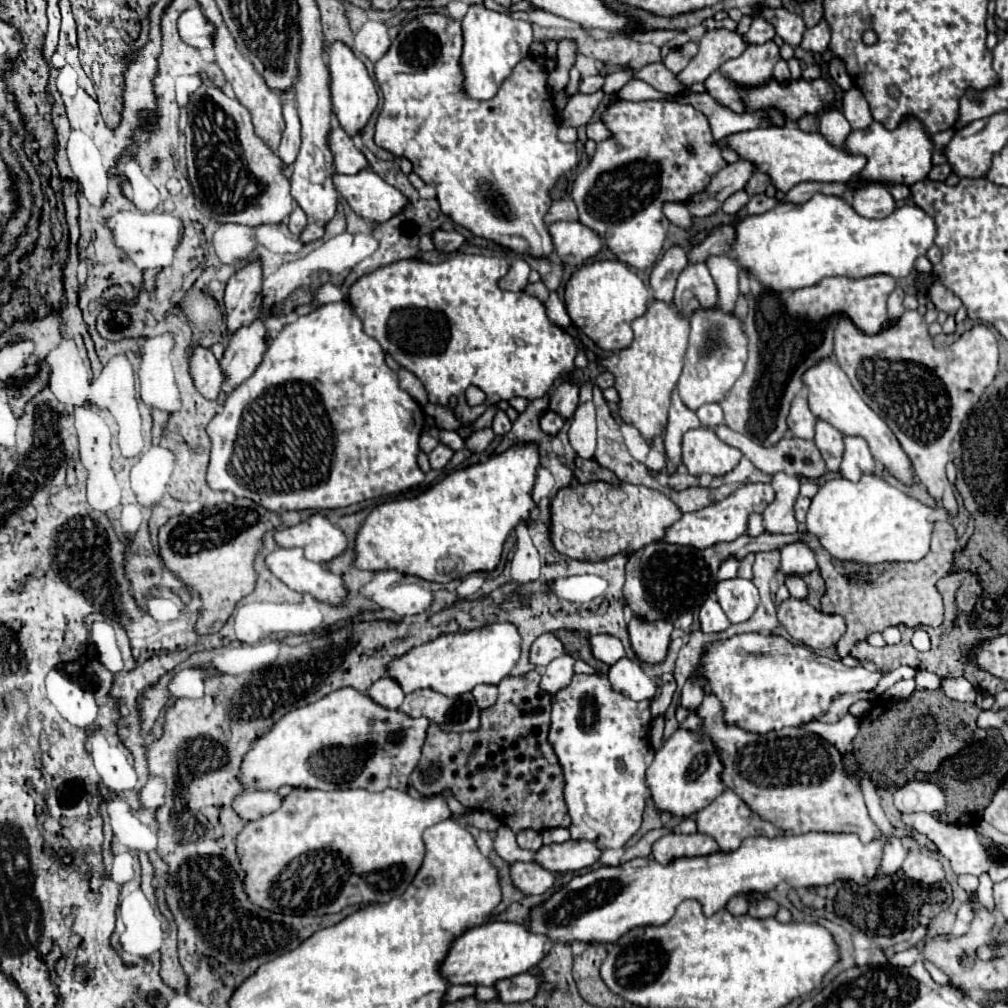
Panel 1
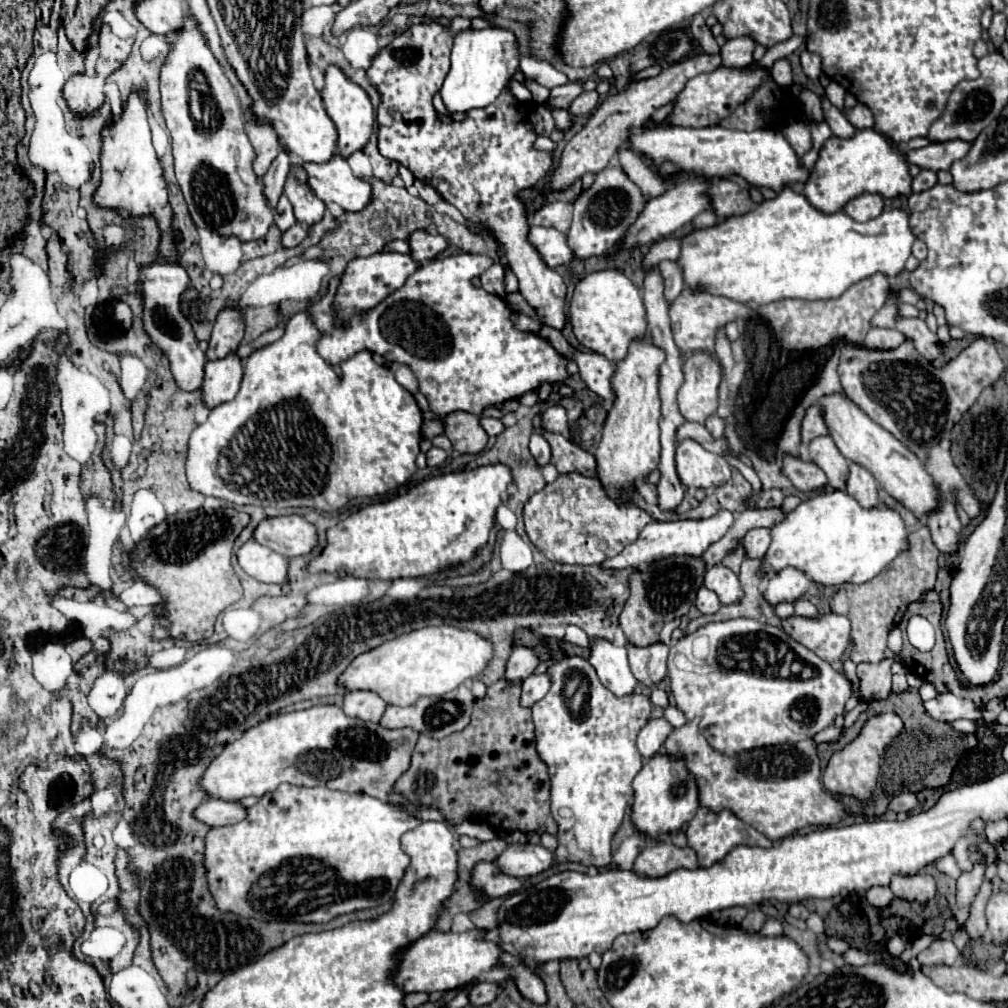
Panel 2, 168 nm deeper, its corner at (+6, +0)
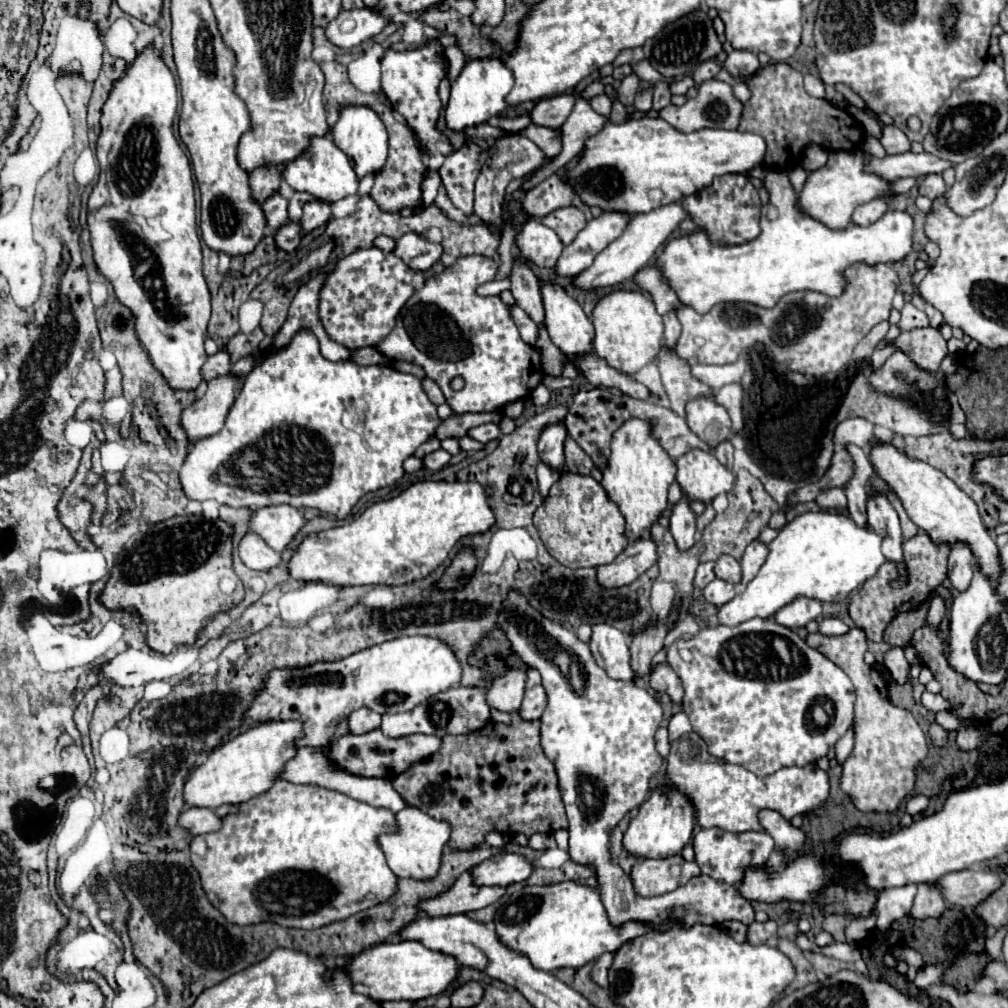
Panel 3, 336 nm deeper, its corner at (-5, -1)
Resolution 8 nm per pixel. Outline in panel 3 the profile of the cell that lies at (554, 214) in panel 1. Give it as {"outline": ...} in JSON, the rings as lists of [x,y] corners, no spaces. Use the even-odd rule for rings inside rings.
{"outline":[[[568,206],[568,208],[554,210],[548,216],[544,216],[542,222],[548,228],[552,228],[560,236],[560,240],[564,244],[570,244],[576,238],[576,234],[586,226],[584,212],[580,208],[576,208],[576,206]]]}

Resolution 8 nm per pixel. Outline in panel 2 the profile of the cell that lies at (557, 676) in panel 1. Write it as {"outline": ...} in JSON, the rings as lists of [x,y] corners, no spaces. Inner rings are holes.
{"outline":[[[545,673],[531,675],[521,683],[521,707],[533,707],[549,691],[549,677]]]}

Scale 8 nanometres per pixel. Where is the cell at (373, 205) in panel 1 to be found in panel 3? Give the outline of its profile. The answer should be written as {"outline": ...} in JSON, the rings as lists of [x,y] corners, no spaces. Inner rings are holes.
{"outline":[[[312,138],[310,148],[302,156],[298,156],[294,162],[286,164],[282,176],[294,190],[308,192],[324,202],[344,200],[346,196],[356,194],[360,184],[360,178],[356,176],[350,164],[350,158],[330,138]]]}

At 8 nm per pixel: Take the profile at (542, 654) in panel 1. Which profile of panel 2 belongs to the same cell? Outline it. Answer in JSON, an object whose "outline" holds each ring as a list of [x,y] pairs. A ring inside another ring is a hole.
{"outline":[[[515,647],[509,661],[507,661],[507,665],[505,665],[505,675],[503,677],[507,681],[513,681],[513,683],[525,681],[537,665],[539,665],[539,659],[531,649]]]}

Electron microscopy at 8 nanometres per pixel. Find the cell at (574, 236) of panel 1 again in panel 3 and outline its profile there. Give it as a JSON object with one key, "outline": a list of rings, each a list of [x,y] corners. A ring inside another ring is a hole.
{"outline":[[[534,218],[528,220],[524,224],[524,230],[516,236],[516,246],[528,262],[540,268],[554,268],[560,252],[564,250],[564,244],[556,236],[556,232],[552,232],[552,228],[544,226],[540,220]]]}

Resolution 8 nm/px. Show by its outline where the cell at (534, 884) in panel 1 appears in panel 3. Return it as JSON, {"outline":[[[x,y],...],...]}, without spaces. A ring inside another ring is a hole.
{"outline":[[[464,872],[454,886],[428,902],[422,902],[420,908],[428,916],[454,916],[454,914],[466,914],[472,910],[480,910],[484,906],[494,904],[506,894],[506,888],[502,886],[478,886],[472,880],[472,872]]]}

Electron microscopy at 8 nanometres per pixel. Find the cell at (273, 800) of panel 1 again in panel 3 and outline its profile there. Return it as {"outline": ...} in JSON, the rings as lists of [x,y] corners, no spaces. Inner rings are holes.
{"outline":[[[188,806],[180,814],[180,826],[184,826],[186,830],[190,830],[192,836],[216,832],[216,828],[220,828],[220,820],[222,818],[212,808]]]}

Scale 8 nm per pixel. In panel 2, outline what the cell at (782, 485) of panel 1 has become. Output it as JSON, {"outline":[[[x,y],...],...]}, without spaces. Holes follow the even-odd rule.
{"outline":[[[769,529],[747,531],[747,535],[743,537],[743,547],[745,547],[745,557],[761,559],[769,549]]]}

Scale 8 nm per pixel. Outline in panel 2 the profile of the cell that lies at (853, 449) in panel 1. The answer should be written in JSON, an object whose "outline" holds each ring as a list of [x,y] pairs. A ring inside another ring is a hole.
{"outline":[[[851,463],[849,465],[849,479],[847,479],[847,493],[863,507],[863,509],[873,509],[879,505],[879,495],[877,495],[877,481],[873,475]]]}

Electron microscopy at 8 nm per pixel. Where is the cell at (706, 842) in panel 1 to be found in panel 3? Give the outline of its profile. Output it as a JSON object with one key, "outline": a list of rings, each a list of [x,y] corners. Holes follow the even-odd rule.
{"outline":[[[676,854],[668,858],[640,858],[632,868],[630,878],[640,896],[660,896],[684,886],[690,878],[700,874],[696,862],[688,862]]]}

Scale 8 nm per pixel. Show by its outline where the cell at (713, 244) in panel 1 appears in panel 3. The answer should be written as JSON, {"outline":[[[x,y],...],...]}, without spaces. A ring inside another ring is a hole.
{"outline":[[[672,310],[672,312],[668,312],[668,314],[664,316],[664,326],[666,326],[664,344],[666,344],[668,348],[674,348],[678,336],[680,336],[680,322],[678,322],[678,318],[676,318],[676,310]]]}

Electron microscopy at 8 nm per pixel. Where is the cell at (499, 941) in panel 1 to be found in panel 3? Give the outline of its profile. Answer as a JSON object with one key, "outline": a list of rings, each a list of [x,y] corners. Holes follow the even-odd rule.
{"outline":[[[402,940],[372,946],[346,962],[346,970],[354,982],[354,992],[374,1000],[422,1000],[442,994],[458,976],[460,962],[444,952],[428,950],[422,942]]]}

